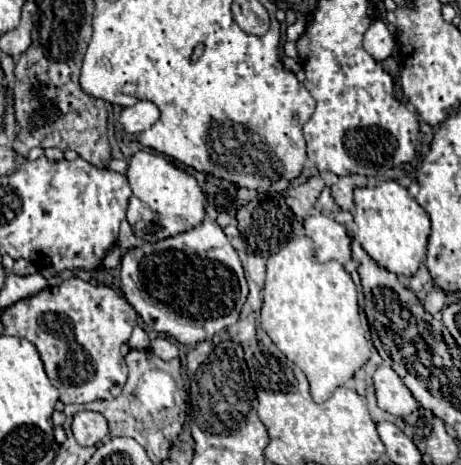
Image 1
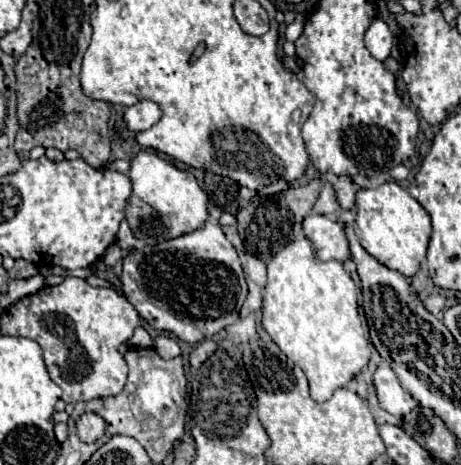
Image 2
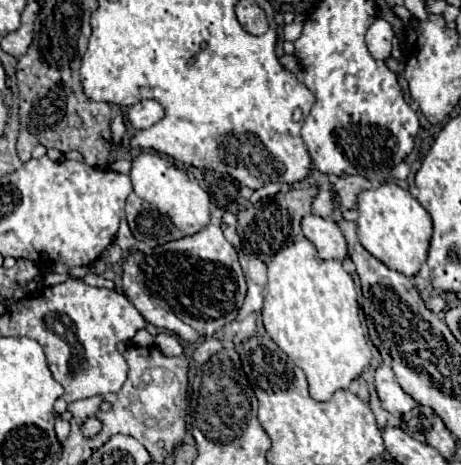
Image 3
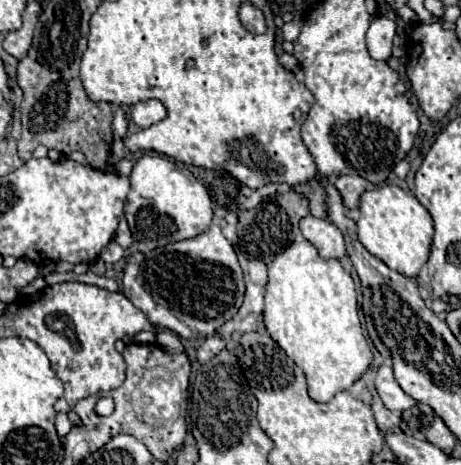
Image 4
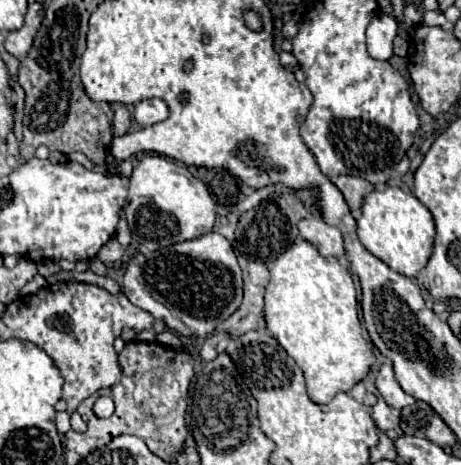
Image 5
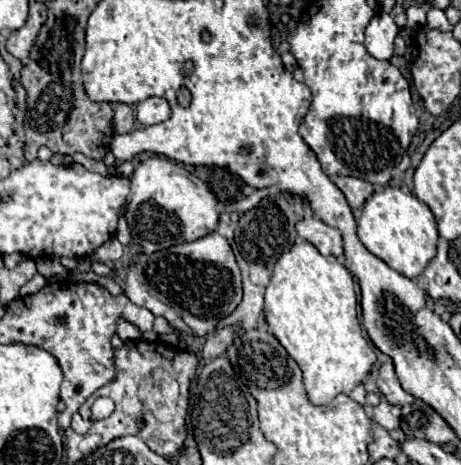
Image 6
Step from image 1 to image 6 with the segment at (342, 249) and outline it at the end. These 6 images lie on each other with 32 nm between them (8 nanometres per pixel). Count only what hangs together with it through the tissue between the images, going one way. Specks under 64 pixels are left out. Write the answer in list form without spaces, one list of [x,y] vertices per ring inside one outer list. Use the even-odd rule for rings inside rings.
[[[308,214],[296,224],[298,234],[314,244],[322,256],[342,256],[342,234],[338,228],[324,224],[320,218]]]

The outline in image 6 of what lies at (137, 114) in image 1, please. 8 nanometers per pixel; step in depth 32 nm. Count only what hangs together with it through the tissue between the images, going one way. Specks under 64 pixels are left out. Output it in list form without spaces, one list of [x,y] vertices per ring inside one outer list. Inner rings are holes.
[[[148,98],[136,106],[136,120],[144,126],[160,124],[168,120],[170,116],[170,106],[164,98]]]

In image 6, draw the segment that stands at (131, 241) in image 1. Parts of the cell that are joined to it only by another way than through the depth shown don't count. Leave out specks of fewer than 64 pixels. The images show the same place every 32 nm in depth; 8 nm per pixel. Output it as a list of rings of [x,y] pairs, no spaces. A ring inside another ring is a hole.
[[[122,212],[120,214],[119,218],[120,219],[118,221],[117,230],[116,230],[116,233],[117,233],[116,238],[119,240],[119,242],[122,245],[125,246],[130,243],[131,234],[130,234],[130,230],[129,230],[128,223],[127,223],[126,219],[123,219],[123,218],[126,218],[124,212]]]

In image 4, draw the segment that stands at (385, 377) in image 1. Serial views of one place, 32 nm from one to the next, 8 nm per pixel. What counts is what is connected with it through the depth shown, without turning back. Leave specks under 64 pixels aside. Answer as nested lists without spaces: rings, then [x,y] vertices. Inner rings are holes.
[[[382,364],[378,368],[378,374],[376,374],[376,390],[378,390],[382,402],[384,402],[384,406],[388,410],[404,412],[404,410],[408,410],[408,408],[412,408],[416,404],[416,400],[412,396],[408,396],[400,388],[400,384],[396,382],[390,364]]]

